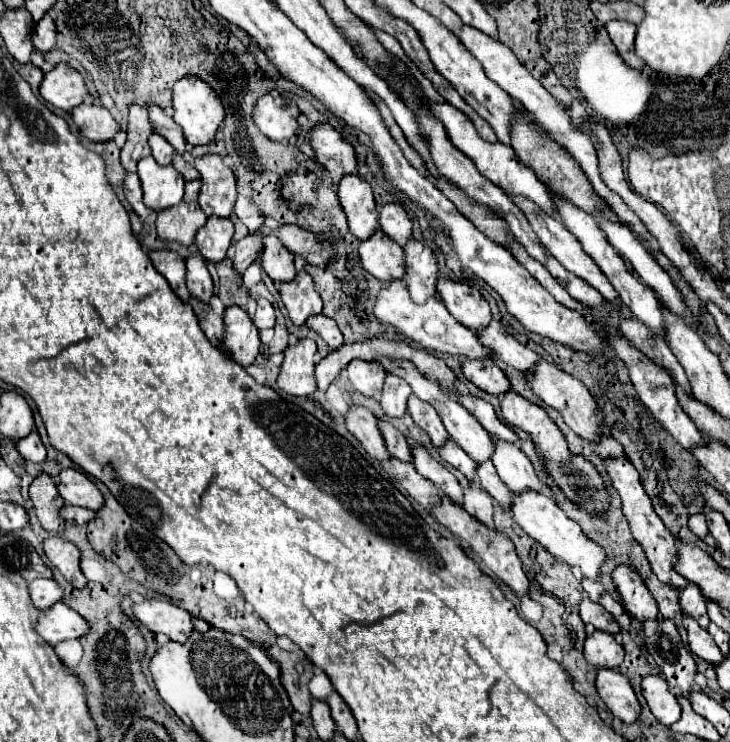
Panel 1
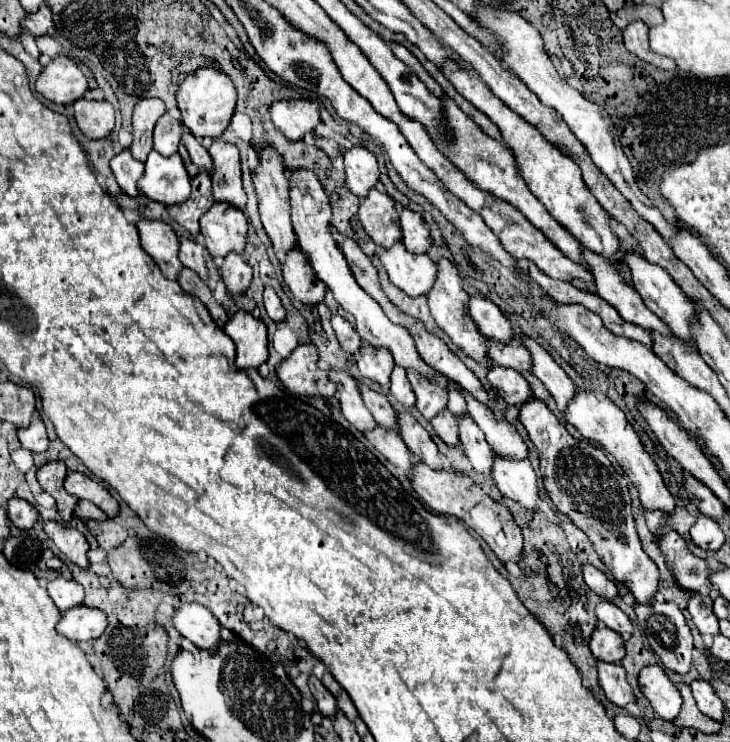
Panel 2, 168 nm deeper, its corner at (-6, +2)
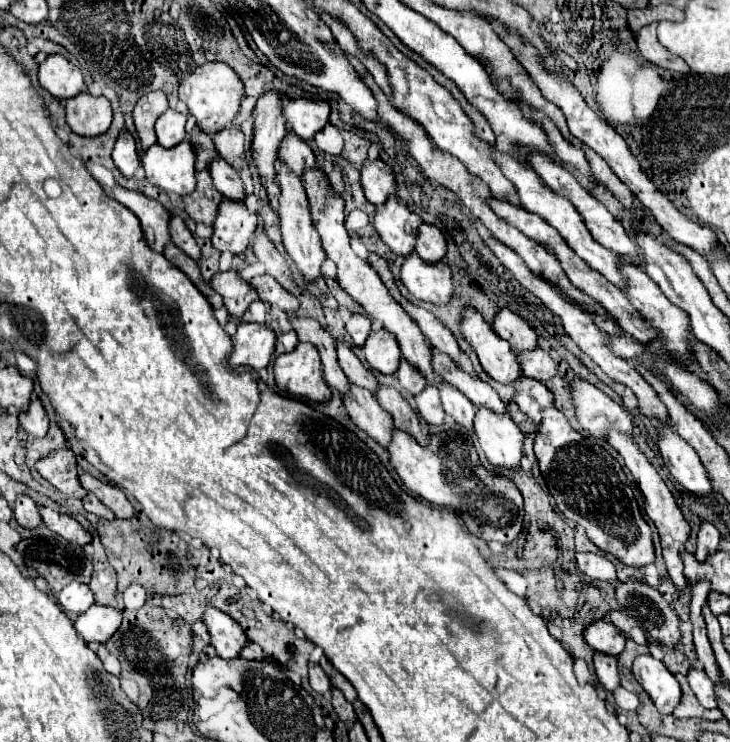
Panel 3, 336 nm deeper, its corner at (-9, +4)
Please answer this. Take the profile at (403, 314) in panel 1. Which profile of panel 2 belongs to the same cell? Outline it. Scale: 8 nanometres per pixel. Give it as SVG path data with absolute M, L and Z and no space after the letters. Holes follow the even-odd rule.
M486 338L488 358L504 368L514 368L518 372L530 370L530 354L522 344L502 344L498 340Z

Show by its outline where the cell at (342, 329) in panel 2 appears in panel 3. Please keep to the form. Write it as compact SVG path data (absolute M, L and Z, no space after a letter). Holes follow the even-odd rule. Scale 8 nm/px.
M353 314L353 316L349 318L349 322L347 322L345 328L347 328L347 332L351 334L353 342L355 342L357 346L363 346L365 340L369 338L369 334L371 334L371 320L369 320L367 316L363 316L363 314Z

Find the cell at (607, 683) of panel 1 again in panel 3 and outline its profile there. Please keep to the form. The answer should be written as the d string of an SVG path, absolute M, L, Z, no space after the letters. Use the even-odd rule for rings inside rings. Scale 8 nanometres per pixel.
M595 652L593 656L595 662L595 674L599 678L599 682L605 686L605 690L613 690L619 686L619 672L617 672L617 658L603 654L603 652Z

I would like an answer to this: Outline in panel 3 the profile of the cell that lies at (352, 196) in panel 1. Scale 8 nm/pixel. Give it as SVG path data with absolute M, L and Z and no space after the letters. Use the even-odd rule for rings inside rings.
M397 196L389 198L381 210L377 210L373 220L381 240L401 256L409 256L415 250L417 226L421 224L419 214L411 212L399 202Z

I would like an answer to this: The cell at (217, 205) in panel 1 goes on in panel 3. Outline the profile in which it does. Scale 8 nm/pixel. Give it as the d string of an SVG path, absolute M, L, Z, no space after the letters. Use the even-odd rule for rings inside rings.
M229 126L227 130L221 130L219 134L215 134L213 142L215 142L217 152L221 154L221 158L239 172L247 194L253 194L253 180L251 180L251 170L247 166L243 132L235 126Z

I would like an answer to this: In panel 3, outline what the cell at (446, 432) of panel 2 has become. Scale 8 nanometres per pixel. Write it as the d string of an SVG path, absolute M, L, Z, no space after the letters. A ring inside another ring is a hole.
M425 386L425 390L415 396L415 404L425 422L429 422L431 426L443 424L445 412L443 412L443 406L439 400L439 390L435 386Z

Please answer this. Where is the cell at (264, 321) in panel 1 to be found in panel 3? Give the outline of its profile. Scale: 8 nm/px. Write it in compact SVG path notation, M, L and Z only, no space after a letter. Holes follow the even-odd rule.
M269 274L255 276L249 286L257 292L259 300L269 302L269 304L273 304L273 306L277 306L285 312L295 312L297 306L299 306L297 298L293 294L289 294L285 288L281 288Z

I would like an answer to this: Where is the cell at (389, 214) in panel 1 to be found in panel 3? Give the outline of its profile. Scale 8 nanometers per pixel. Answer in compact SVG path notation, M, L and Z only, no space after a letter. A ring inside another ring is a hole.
M421 224L419 226L419 236L417 236L417 246L415 252L425 260L425 262L439 262L447 254L447 242L443 232L437 226L431 224Z

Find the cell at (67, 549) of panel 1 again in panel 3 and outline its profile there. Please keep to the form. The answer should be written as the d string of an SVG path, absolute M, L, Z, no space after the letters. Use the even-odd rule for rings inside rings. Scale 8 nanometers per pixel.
M45 506L39 508L39 514L41 514L43 522L47 524L47 528L57 532L65 540L69 540L73 544L79 544L79 546L91 542L91 534L75 518L71 518L67 514L61 514L61 512L55 512L51 508L45 508Z

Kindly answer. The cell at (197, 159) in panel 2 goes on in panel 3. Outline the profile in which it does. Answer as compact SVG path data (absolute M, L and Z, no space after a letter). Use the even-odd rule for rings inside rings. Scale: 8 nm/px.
M217 158L211 166L209 166L211 178L213 178L213 186L229 200L233 202L245 202L247 194L245 194L245 186L241 186L241 178L237 174L237 170L233 170L229 164L225 164L221 158Z

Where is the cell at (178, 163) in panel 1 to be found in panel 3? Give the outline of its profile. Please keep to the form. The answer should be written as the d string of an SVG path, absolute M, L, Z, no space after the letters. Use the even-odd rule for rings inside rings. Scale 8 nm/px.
M197 126L193 128L191 136L189 136L193 148L195 148L195 154L197 154L197 170L205 170L209 166L209 162L213 162L213 158L217 158L217 150L211 142L211 136L207 136L203 130L199 130Z

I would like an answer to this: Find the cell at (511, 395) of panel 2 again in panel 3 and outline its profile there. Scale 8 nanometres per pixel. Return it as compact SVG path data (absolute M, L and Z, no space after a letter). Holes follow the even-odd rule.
M519 378L517 380L519 390L515 394L515 402L519 404L521 412L527 414L527 418L531 418L535 424L541 422L541 410L553 406L553 392L549 392L549 388L543 382L531 380L531 378Z

